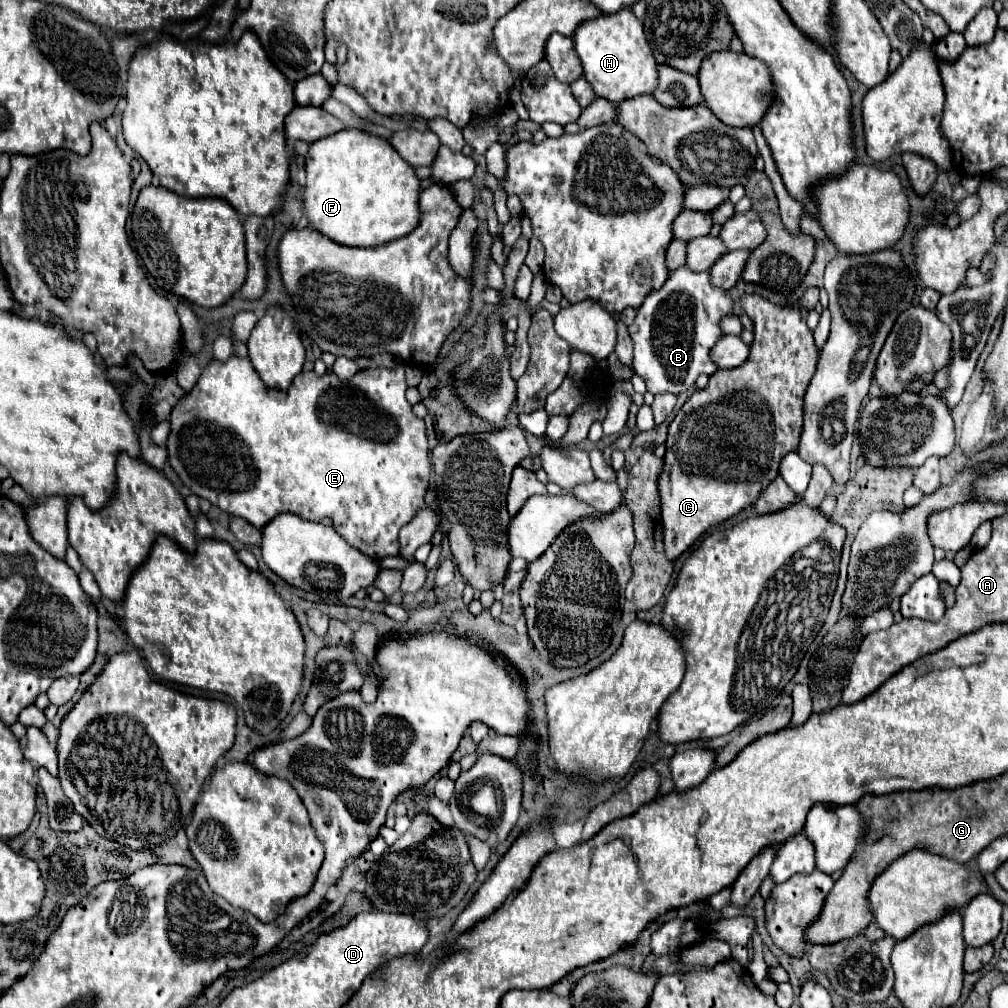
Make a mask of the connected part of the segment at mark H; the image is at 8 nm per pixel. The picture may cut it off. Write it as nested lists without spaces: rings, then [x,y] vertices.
[[[630,9],[586,21],[576,29],[572,39],[584,65],[584,77],[598,97],[618,105],[626,99],[654,93],[658,85],[658,65],[644,37],[644,27]]]

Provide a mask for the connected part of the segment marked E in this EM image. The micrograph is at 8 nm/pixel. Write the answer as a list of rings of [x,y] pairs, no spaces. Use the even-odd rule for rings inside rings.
[[[232,355],[226,361],[212,359],[210,365],[202,371],[198,383],[194,389],[174,407],[170,421],[172,421],[172,431],[168,437],[168,461],[172,469],[178,473],[180,481],[190,487],[190,491],[202,499],[208,499],[212,505],[220,507],[224,513],[242,517],[254,527],[264,527],[268,525],[276,515],[280,513],[294,513],[302,519],[308,521],[320,521],[322,517],[330,517],[334,529],[358,551],[364,555],[370,555],[372,559],[384,559],[384,557],[394,557],[400,553],[400,541],[398,541],[398,531],[412,519],[412,515],[422,507],[424,503],[424,493],[428,489],[428,479],[430,479],[430,457],[428,457],[428,443],[426,443],[426,429],[424,421],[412,413],[412,405],[406,401],[406,381],[404,381],[404,365],[398,365],[394,369],[362,369],[360,375],[354,375],[352,379],[336,379],[334,373],[326,373],[318,377],[314,371],[302,371],[294,377],[290,389],[280,391],[280,389],[270,389],[266,387],[254,365],[250,363],[248,357],[238,357]]]

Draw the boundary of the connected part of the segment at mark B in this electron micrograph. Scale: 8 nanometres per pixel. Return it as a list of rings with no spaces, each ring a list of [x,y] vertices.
[[[678,267],[670,273],[662,289],[652,291],[628,333],[634,341],[634,373],[638,373],[650,393],[674,393],[690,389],[698,375],[712,375],[718,365],[712,361],[710,351],[724,335],[720,321],[732,315],[734,299],[728,291],[710,283],[710,271],[692,271],[690,267]]]

